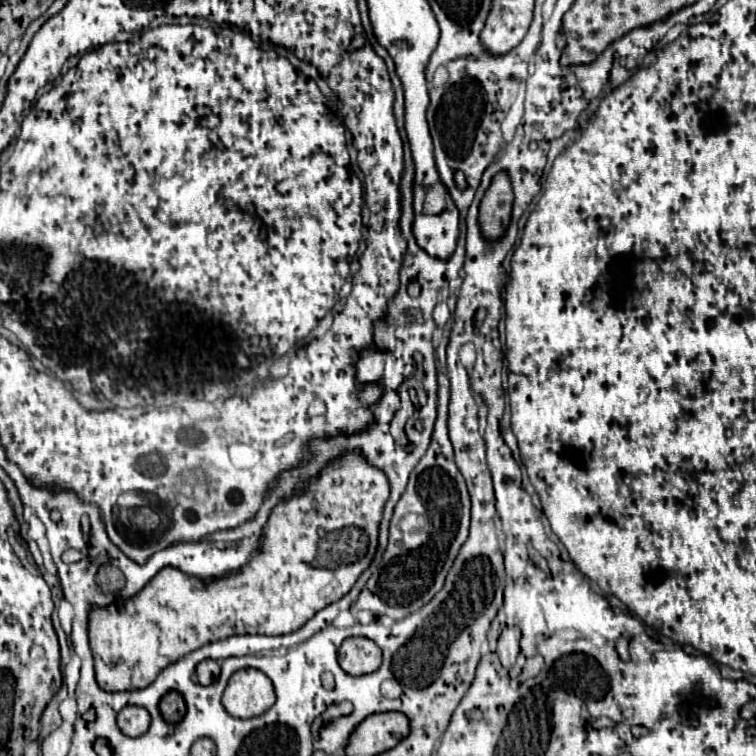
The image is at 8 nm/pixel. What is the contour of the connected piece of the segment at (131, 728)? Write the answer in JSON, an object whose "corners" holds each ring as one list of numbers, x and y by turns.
{"corners":[[125,706,117,712,117,726,125,736,141,736,149,728,149,712,141,706]]}

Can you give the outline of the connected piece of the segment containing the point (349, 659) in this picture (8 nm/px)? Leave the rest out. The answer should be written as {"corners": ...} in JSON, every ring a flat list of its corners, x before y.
{"corners":[[347,638,337,650,339,666,351,676,371,674,381,666,381,650,369,638]]}

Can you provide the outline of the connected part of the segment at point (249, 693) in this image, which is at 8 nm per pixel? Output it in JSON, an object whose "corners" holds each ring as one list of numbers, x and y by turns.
{"corners":[[257,668,237,670,223,692,223,706,235,718,255,718,275,702,271,680]]}

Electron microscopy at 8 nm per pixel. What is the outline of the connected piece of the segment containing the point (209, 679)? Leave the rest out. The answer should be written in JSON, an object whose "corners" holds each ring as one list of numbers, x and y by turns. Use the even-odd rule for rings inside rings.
{"corners":[[203,660,203,662,197,666,199,684,203,684,203,686,213,684,213,682,219,678,219,672,221,672,221,666,219,666,217,660]]}

